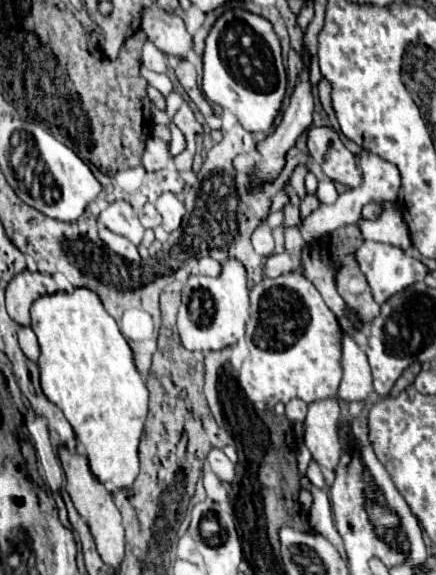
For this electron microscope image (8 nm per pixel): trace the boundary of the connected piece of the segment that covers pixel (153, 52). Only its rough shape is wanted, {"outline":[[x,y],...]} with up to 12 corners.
{"outline":[[150,41],[142,63],[156,73],[166,73],[166,55]]}

